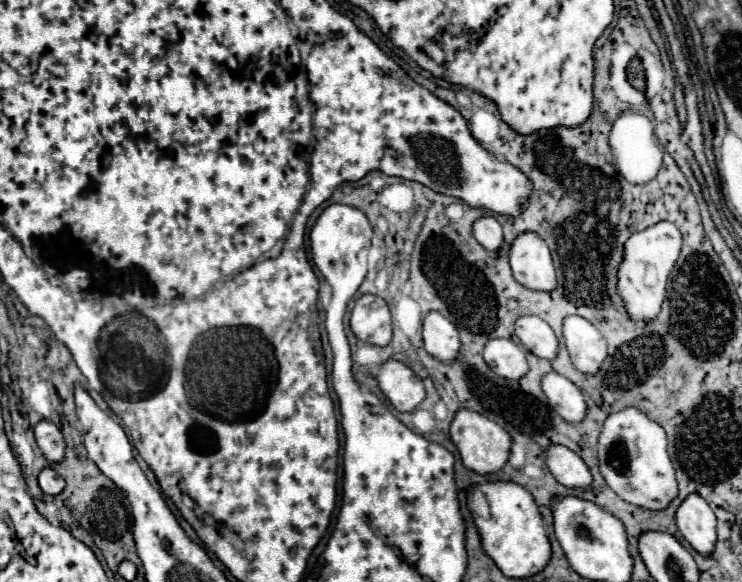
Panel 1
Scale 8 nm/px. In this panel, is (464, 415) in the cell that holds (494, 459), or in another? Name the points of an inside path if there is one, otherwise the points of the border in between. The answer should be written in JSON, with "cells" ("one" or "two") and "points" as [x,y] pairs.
{"cells":"one","points":[[483,431]]}

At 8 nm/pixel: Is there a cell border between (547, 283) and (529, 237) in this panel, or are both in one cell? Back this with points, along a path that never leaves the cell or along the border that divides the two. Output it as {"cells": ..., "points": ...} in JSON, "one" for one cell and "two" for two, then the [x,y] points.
{"cells":"one","points":[[532,260]]}

